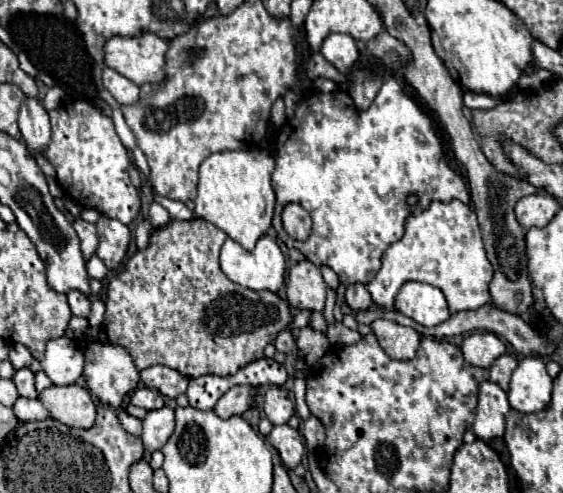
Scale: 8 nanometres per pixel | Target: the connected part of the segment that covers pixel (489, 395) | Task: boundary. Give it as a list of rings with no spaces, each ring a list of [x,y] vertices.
[[[490,380],[480,382],[478,408],[472,424],[472,432],[476,434],[476,438],[490,442],[492,438],[504,436],[504,422],[508,412],[510,412],[510,404],[506,392]]]

